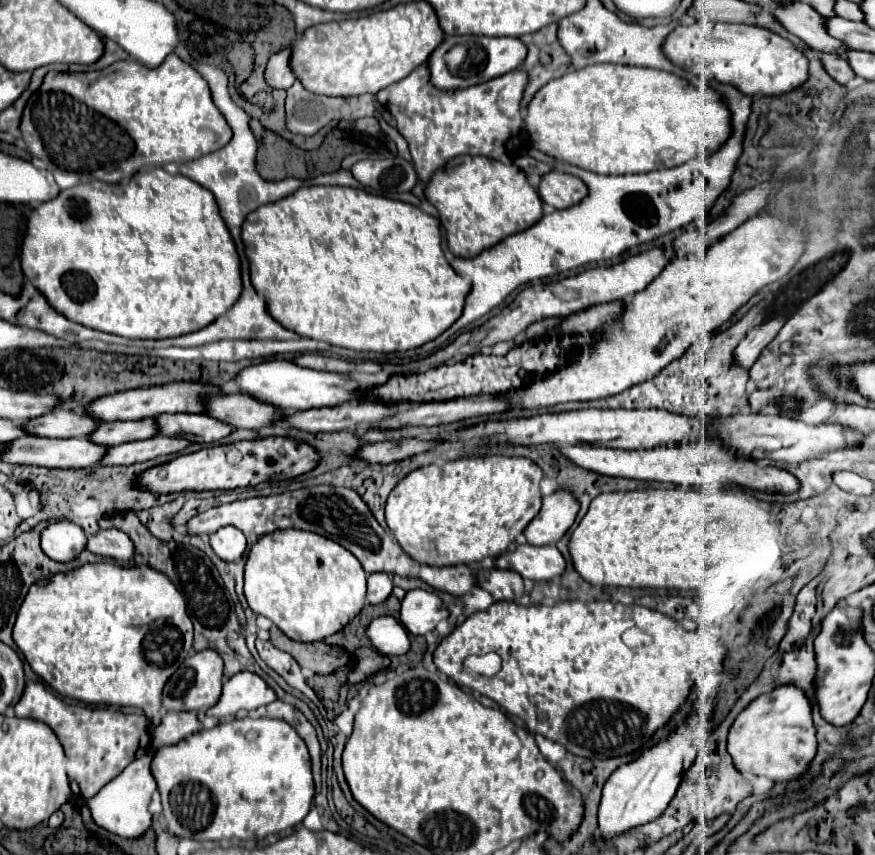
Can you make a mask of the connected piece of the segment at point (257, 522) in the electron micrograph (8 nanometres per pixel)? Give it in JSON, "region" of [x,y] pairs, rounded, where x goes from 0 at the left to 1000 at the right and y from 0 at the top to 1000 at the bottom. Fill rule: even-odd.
{"region":[[[357,568],[345,571],[336,575],[313,578],[313,580],[297,580],[297,582],[283,582],[272,585],[263,589],[254,589],[247,594],[240,594],[213,611],[213,622],[217,627],[238,627],[247,622],[254,615],[267,615],[277,620],[285,634],[294,634],[297,627],[309,625],[320,618],[341,618],[341,620],[354,620],[366,627],[373,627],[395,643],[400,643],[418,667],[418,671],[425,669],[443,669],[443,671],[457,671],[457,674],[475,674],[489,681],[494,688],[503,692],[512,692],[517,697],[530,697],[544,685],[544,669],[535,662],[517,662],[517,664],[494,664],[494,662],[480,662],[471,657],[466,648],[462,648],[455,639],[455,634],[443,627],[441,620],[430,611],[421,592],[411,585],[411,580],[400,571],[384,571],[384,568]]]}

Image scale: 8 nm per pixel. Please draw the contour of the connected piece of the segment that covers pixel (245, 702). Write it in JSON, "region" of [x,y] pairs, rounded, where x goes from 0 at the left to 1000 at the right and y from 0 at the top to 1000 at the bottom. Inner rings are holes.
{"region":[[[274,786],[256,798],[256,809],[249,823],[238,830],[238,835],[254,842],[261,837],[270,837],[274,828],[293,830],[295,826],[304,826],[313,819],[315,812],[304,802],[304,798],[295,788]]]}

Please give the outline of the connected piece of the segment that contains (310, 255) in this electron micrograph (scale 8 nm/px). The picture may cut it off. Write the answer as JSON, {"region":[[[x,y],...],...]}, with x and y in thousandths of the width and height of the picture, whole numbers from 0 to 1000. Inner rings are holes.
{"region":[[[347,218],[338,222],[338,227],[331,227],[329,232],[320,236],[311,236],[306,241],[293,243],[283,255],[279,257],[277,264],[277,285],[279,295],[286,309],[286,327],[297,349],[304,353],[304,363],[315,372],[320,381],[327,386],[338,388],[345,395],[357,395],[357,398],[368,398],[379,405],[389,407],[400,407],[400,409],[416,409],[416,412],[453,412],[453,409],[469,409],[478,407],[498,393],[503,393],[510,384],[514,384],[517,377],[528,367],[530,358],[530,346],[535,344],[537,335],[528,327],[523,327],[521,318],[514,313],[514,309],[507,302],[503,281],[503,260],[494,255],[491,250],[482,248],[478,241],[457,236],[457,234],[446,234],[439,229],[423,227],[411,220],[393,220],[393,218]]]}

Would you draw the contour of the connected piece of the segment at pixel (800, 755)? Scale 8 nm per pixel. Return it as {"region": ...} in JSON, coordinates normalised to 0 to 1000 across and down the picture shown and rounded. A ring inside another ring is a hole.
{"region":[[[894,800],[875,812],[869,812],[839,842],[832,858],[832,880],[839,887],[839,896],[843,903],[857,903],[864,908],[871,905],[885,915],[896,915],[914,908],[933,882],[933,851],[928,844],[928,826],[921,812],[905,800]]]}

